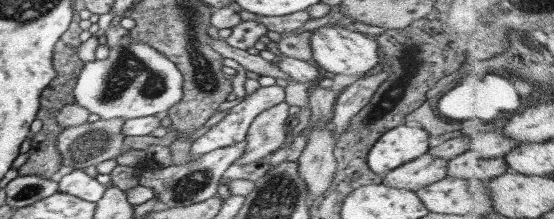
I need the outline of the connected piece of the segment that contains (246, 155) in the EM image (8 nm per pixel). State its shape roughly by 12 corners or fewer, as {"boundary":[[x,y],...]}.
{"boundary":[[280,102],[255,115],[236,165],[254,163],[289,141]]}

